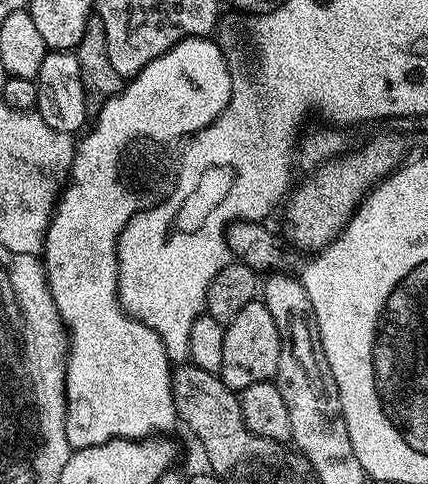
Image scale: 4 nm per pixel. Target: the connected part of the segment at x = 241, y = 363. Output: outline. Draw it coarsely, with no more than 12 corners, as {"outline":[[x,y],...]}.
{"outline":[[265,302],[225,323],[216,371],[229,390],[271,381],[280,336]]}

